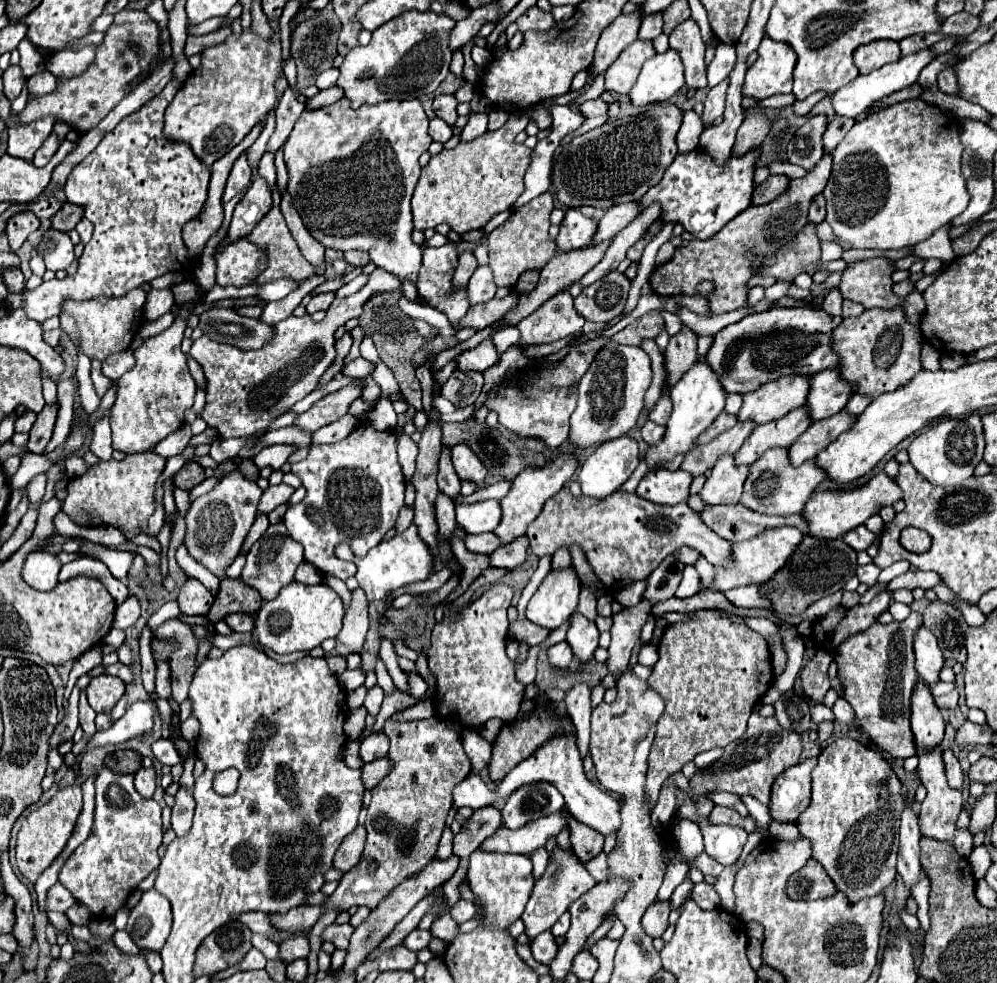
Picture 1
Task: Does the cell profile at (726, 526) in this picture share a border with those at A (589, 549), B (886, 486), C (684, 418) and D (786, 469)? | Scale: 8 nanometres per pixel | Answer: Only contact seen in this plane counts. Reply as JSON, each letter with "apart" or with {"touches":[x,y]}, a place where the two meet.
{"A":{"touches":[712,530]},"B":{"touches":[807,522]},"C":"apart","D":{"touches":[767,514]}}

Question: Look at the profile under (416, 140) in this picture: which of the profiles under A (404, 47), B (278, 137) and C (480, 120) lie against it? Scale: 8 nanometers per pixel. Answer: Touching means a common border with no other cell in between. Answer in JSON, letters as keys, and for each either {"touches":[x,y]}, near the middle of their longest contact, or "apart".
{"A":{"touches":[378,102]},"B":{"touches":[292,129]},"C":"apart"}

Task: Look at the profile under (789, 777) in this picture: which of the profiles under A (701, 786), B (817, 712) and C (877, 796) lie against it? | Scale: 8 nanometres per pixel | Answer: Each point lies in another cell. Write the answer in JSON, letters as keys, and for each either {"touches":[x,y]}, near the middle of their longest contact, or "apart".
{"A":{"touches":[775,779]},"B":"apart","C":{"touches":[811,790]}}

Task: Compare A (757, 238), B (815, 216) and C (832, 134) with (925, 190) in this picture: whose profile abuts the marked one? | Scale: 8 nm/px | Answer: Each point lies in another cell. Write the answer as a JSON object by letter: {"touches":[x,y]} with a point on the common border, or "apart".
{"A":{"touches":[829,173]},"B":{"touches":[825,206]},"C":{"touches":[843,137]}}

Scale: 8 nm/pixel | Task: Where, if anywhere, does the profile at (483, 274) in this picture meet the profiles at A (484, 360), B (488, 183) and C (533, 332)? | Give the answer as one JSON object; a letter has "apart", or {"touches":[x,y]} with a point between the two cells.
{"A":"apart","B":"apart","C":"apart"}

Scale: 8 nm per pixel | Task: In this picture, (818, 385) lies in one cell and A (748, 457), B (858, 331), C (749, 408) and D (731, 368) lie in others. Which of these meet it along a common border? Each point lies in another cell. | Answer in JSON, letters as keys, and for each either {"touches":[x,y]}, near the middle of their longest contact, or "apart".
{"A":{"touches":[808,414]},"B":{"touches":[844,380]},"C":{"touches":[806,392]},"D":{"touches":[823,369]}}

